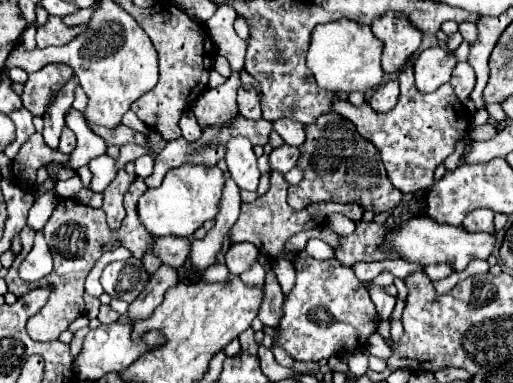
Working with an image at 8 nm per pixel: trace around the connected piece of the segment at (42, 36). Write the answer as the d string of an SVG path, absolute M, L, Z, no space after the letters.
M50 16L42 26L38 26L36 32L36 42L40 48L46 48L46 42L54 44L54 46L62 46L66 42L70 42L76 34L80 34L86 26L78 26L78 28L68 28L66 24L62 24L62 18L58 16Z

